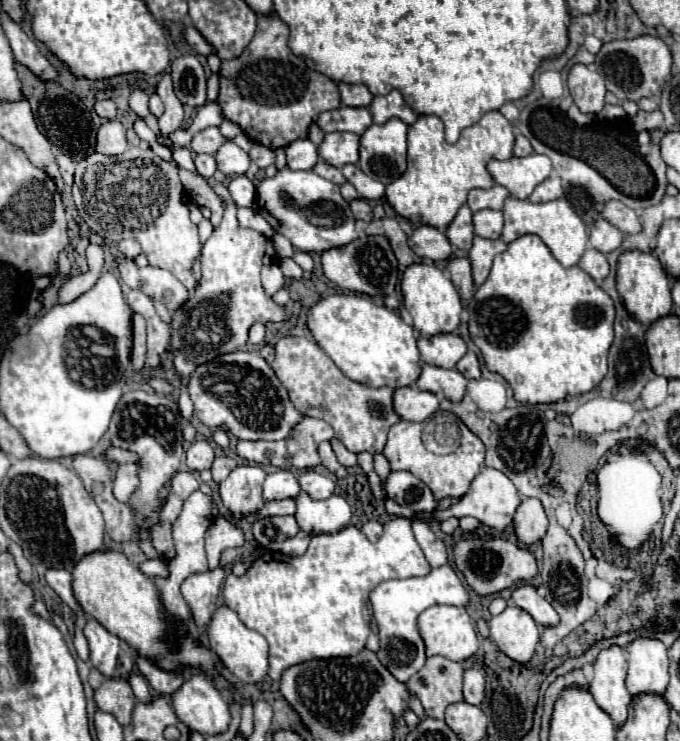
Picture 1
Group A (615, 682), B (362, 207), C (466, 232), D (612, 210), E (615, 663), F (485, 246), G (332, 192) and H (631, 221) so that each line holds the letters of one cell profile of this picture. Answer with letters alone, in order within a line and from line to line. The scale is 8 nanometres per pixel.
A E
B
C
D H
F
G

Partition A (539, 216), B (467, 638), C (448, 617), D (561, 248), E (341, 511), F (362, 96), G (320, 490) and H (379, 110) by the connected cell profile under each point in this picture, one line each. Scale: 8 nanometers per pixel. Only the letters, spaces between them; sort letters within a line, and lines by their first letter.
A D
B C
E
F
G
H

